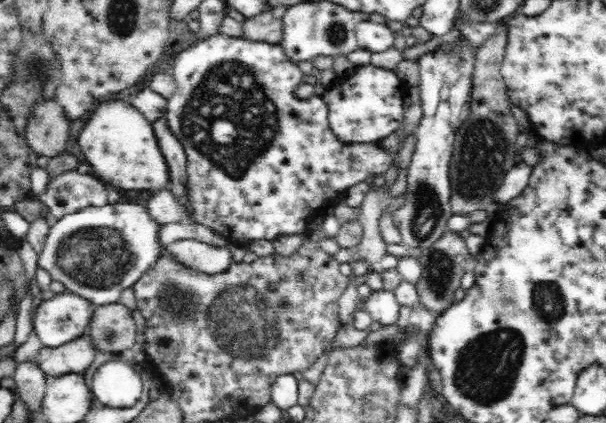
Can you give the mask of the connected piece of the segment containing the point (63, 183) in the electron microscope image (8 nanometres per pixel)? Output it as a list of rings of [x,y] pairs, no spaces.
[[[72,170],[52,176],[46,192],[38,199],[48,207],[51,218],[60,220],[68,213],[80,212],[83,208],[107,205],[108,190],[90,174],[78,174]]]

